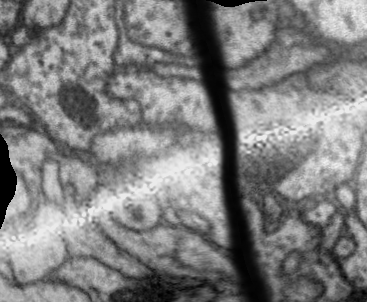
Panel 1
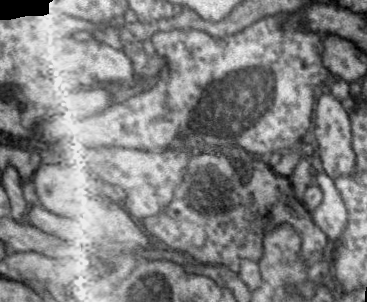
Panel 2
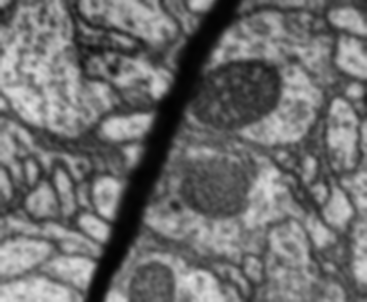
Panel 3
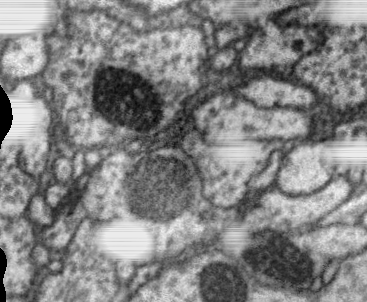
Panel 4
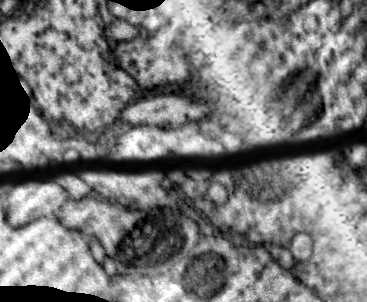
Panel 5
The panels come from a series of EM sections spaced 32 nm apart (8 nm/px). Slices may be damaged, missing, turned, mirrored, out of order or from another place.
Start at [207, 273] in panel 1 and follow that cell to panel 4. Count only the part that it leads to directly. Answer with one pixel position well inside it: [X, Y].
[286, 213]

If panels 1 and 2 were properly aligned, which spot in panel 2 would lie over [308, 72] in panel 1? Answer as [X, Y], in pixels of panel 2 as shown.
[273, 18]

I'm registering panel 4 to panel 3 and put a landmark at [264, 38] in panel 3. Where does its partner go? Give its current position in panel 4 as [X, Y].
[101, 43]

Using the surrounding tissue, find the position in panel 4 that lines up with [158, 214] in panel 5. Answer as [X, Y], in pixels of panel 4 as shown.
[268, 233]

